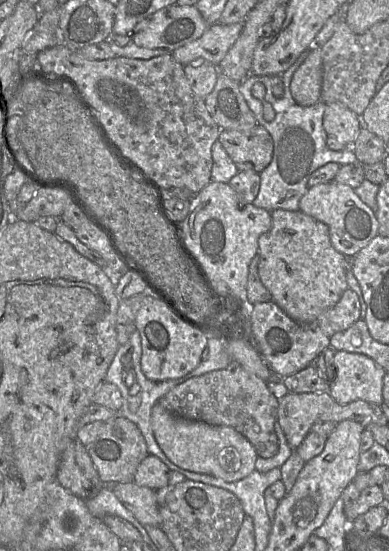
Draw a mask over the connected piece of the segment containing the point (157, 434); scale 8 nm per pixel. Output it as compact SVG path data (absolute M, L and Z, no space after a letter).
M156 403L151 413L154 437L168 459L185 470L211 475L226 482L236 482L251 474L259 457L251 442L229 426L215 426L190 421L170 413Z

